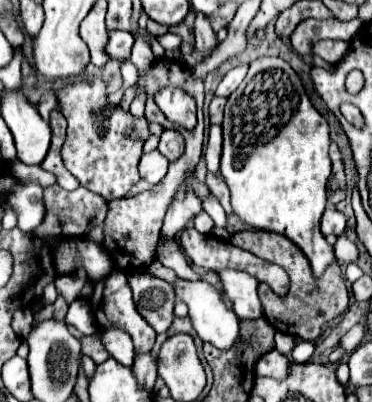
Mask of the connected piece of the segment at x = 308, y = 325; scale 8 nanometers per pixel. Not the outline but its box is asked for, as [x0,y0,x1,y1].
[230,230,350,340]

